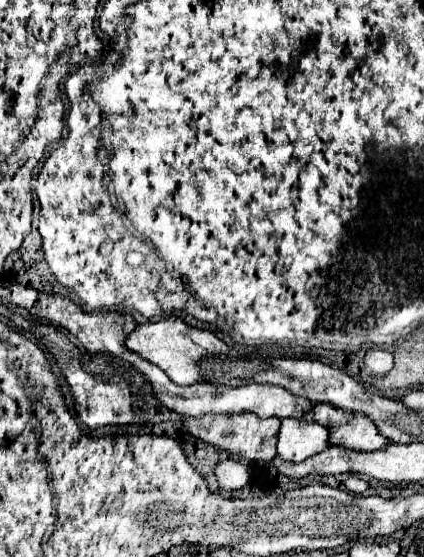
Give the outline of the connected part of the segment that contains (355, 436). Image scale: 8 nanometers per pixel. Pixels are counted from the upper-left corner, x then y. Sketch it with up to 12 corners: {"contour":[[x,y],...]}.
{"contour":[[313,406],[335,446],[373,452],[389,444],[369,418]]}

